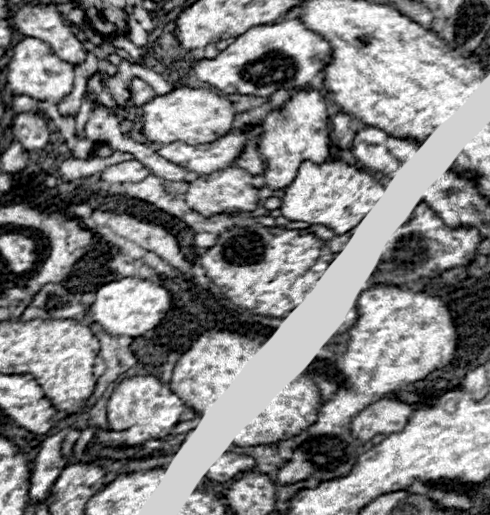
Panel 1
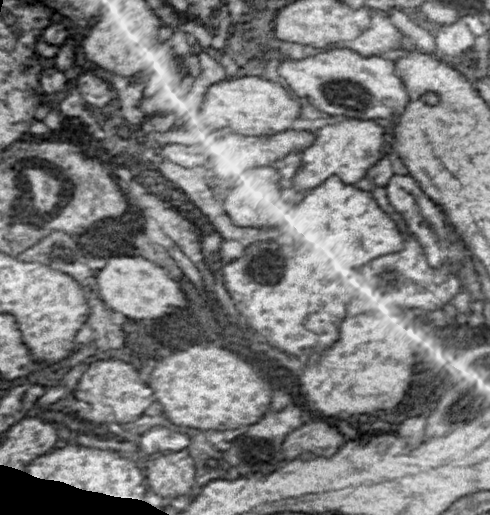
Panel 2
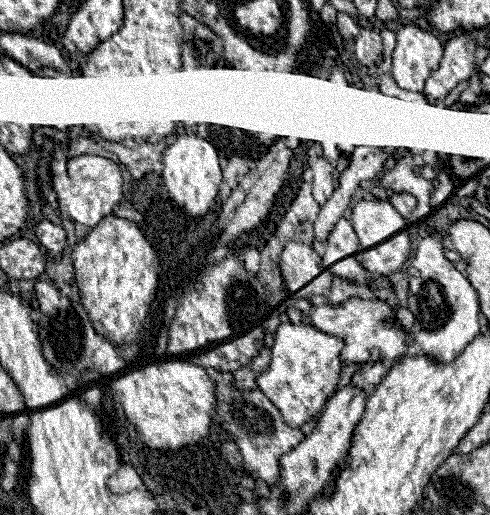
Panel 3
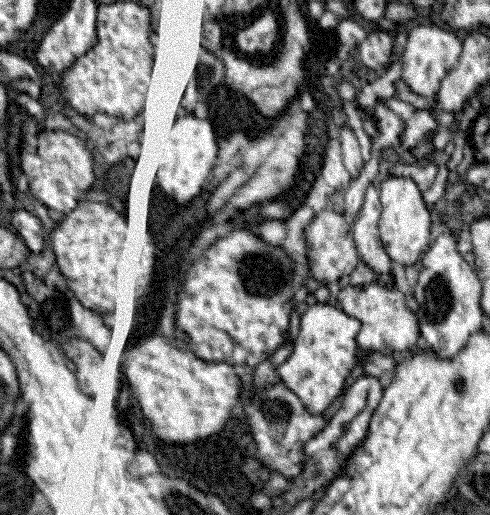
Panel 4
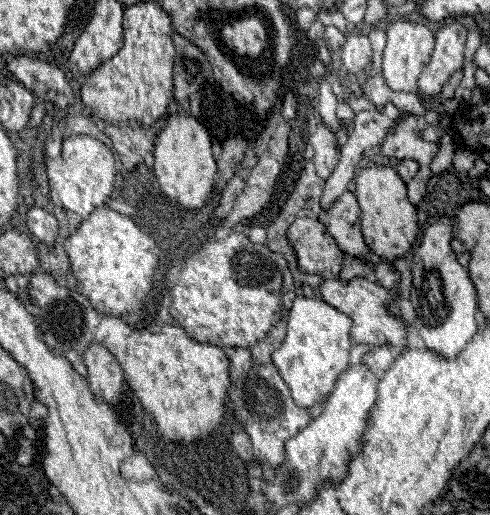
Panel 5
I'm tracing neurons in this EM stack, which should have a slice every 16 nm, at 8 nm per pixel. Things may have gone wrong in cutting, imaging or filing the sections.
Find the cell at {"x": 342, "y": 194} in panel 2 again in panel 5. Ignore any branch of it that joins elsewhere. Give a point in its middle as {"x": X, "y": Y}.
{"x": 317, "y": 350}

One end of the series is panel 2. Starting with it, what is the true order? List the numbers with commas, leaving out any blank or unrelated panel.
2, 4, 1, 3, 5

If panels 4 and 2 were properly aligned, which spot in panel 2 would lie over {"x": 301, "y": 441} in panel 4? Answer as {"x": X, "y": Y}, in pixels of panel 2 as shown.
{"x": 425, "y": 268}

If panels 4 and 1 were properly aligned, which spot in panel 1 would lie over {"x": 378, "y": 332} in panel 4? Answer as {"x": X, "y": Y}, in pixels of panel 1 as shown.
{"x": 312, "y": 138}

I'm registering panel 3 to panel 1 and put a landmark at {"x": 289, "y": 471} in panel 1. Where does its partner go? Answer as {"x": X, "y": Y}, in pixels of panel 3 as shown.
{"x": 49, "y": 293}

